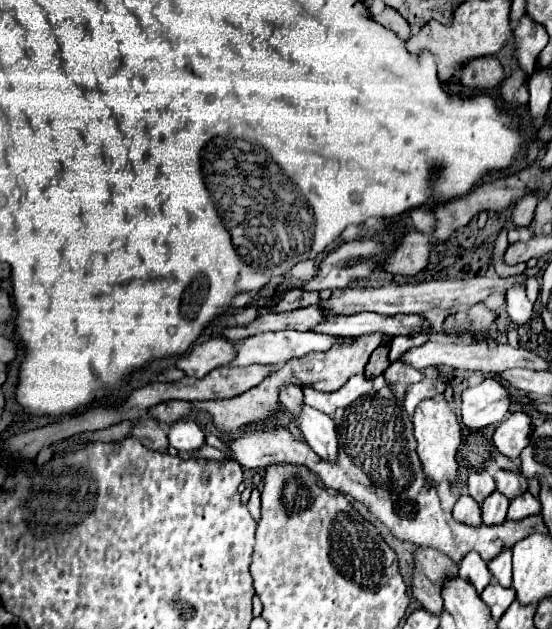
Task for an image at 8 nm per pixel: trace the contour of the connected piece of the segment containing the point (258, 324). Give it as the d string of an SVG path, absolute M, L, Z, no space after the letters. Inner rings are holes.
M320 304L298 308L294 312L282 312L282 314L268 312L268 314L258 316L248 326L226 328L224 336L228 340L232 340L232 342L238 342L238 340L242 340L246 336L268 332L268 330L312 330L318 324L322 324L324 320L328 320L330 316L332 314L324 314L324 310L320 310Z

